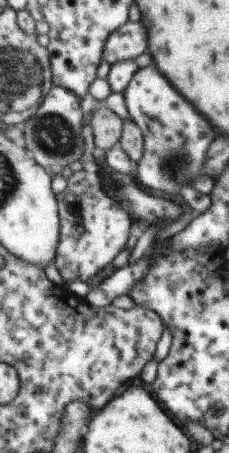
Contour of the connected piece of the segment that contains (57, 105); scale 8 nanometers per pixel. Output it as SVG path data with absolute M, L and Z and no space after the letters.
M55 86L47 99L41 104L37 115L32 117L25 127L24 144L36 160L46 167L52 175L63 173L75 161L81 161L85 155L85 135L83 129L88 115L83 113L83 99L63 86Z

